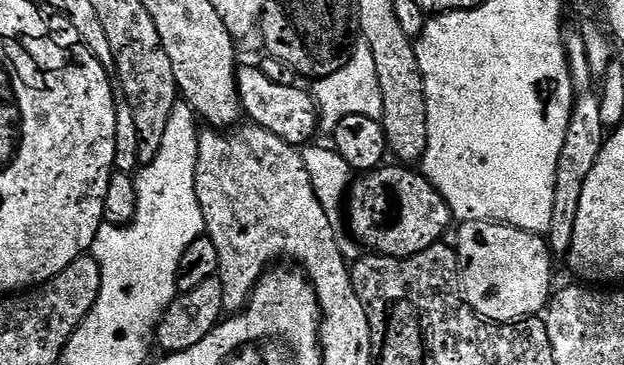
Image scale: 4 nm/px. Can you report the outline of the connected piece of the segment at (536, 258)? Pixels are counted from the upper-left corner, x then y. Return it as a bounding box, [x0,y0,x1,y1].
[454,221,554,323]

